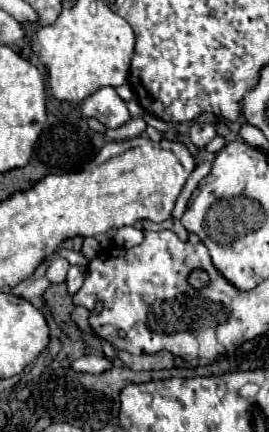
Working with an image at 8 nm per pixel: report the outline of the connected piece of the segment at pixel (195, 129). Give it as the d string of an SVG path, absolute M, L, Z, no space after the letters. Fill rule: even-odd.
M192 124L192 128L190 128L190 142L194 144L194 146L198 146L198 148L204 148L212 138L216 136L216 128L214 128L214 124Z

